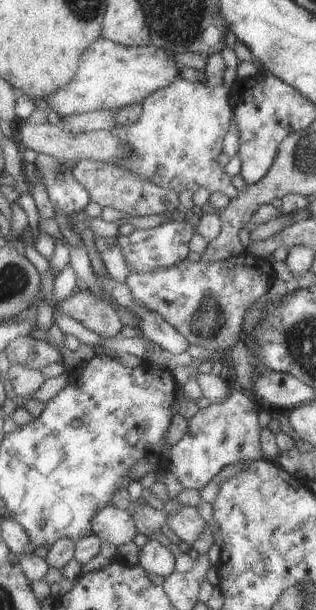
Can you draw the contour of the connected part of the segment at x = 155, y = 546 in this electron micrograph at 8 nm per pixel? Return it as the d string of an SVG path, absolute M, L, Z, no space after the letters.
M149 540L142 547L142 565L148 572L154 572L168 579L177 571L178 557L173 554L171 547L157 540Z

